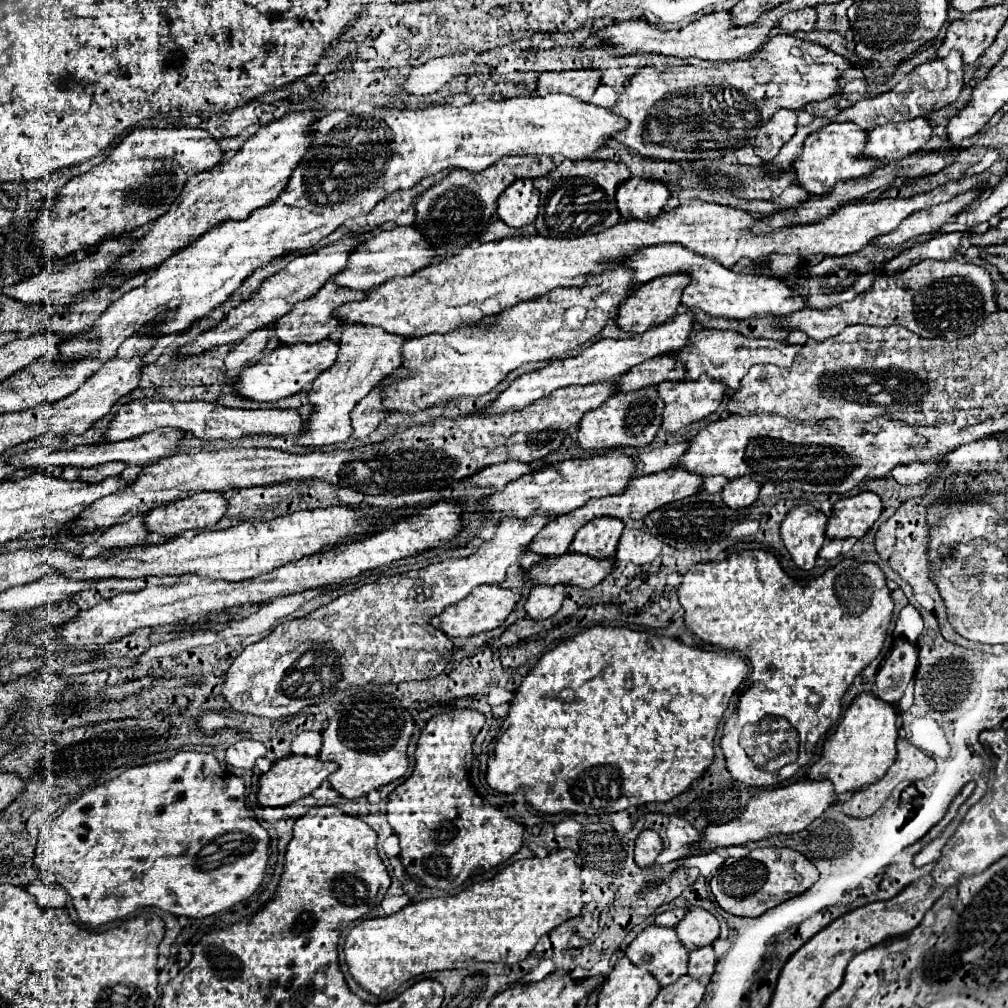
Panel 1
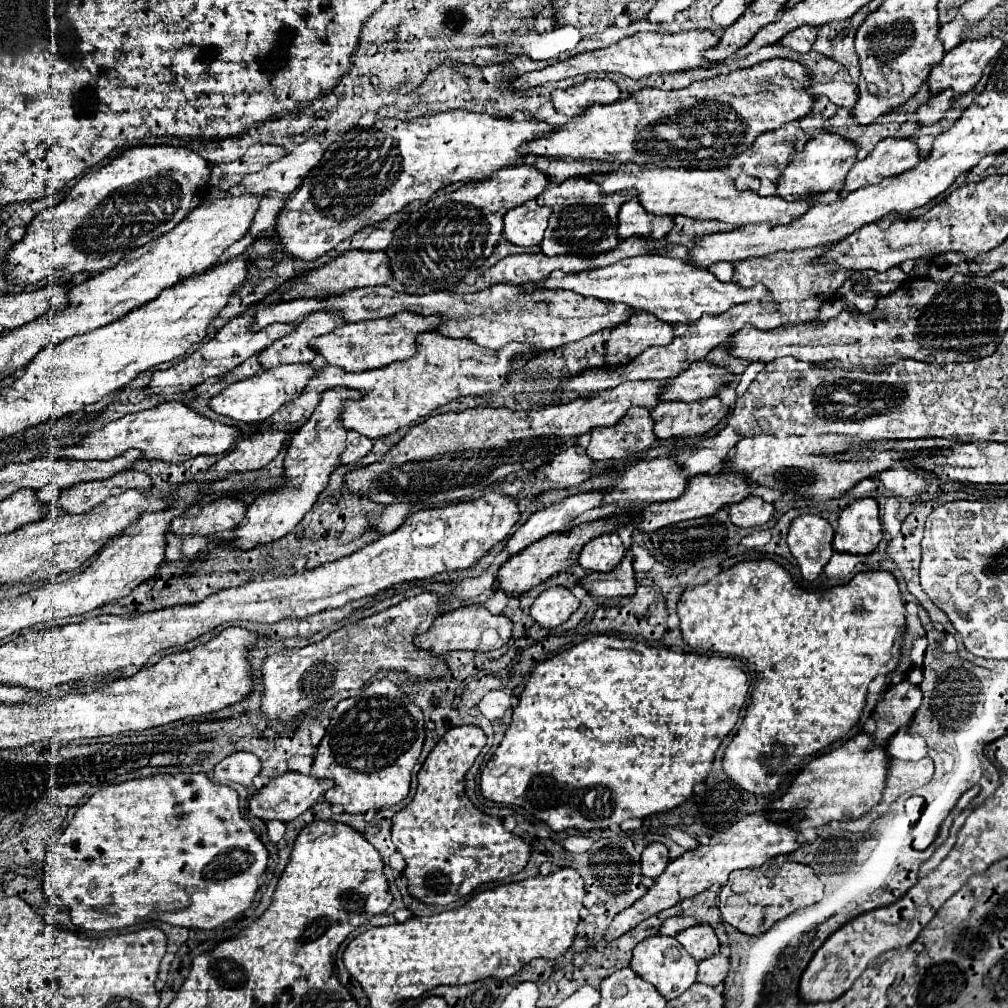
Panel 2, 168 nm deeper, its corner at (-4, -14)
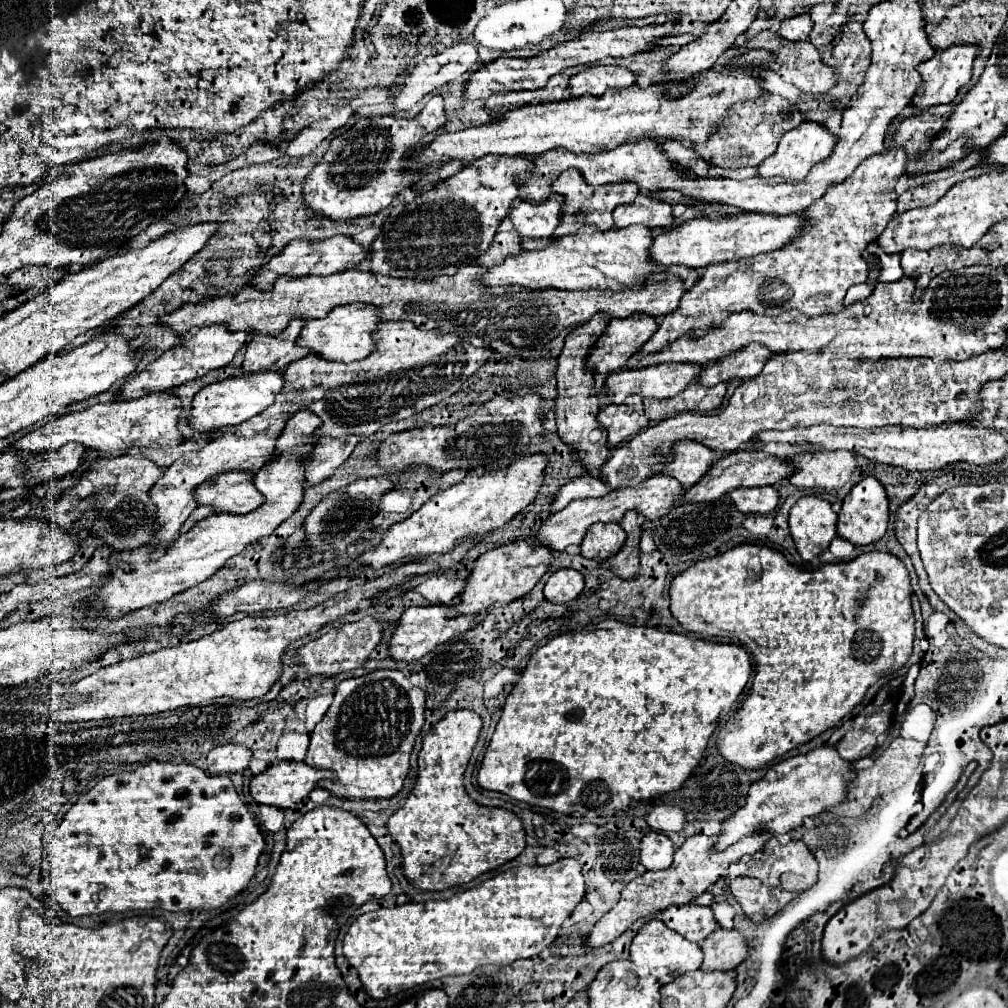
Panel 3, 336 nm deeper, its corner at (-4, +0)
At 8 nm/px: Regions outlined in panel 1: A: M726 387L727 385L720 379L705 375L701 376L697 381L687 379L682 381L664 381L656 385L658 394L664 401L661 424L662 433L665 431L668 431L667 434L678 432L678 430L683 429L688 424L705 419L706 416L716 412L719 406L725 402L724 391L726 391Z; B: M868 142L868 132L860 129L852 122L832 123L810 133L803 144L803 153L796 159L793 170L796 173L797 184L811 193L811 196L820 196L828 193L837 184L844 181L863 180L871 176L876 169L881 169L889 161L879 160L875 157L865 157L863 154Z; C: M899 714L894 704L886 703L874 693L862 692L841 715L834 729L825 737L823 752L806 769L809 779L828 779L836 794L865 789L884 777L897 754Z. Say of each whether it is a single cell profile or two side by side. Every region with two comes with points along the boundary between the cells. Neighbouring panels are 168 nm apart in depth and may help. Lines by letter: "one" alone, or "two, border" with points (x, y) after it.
A: one
B: one
C: one

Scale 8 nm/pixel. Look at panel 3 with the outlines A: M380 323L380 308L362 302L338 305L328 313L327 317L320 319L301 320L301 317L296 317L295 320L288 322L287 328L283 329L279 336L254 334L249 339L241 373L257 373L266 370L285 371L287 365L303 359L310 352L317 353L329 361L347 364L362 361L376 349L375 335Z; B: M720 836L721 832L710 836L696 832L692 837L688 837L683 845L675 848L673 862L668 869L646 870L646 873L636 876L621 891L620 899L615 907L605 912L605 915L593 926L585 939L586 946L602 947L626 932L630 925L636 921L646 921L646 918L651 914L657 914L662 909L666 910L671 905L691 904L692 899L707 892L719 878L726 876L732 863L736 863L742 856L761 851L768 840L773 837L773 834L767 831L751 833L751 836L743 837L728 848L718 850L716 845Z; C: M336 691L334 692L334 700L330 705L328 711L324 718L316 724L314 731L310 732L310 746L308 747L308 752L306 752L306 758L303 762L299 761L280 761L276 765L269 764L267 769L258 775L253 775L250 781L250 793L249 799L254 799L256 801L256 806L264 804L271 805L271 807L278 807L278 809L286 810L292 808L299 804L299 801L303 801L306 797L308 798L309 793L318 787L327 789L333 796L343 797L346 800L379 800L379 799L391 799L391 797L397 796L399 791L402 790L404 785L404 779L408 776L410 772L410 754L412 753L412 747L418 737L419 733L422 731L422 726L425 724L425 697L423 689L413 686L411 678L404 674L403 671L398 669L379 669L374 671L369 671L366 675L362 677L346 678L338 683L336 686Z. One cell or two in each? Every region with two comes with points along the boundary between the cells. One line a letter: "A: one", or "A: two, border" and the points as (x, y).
A: two, border (306, 320), (296, 342), (310, 351)
B: one
C: two, border (302, 762), (312, 767), (327, 768), (333, 774), (323, 778), (317, 784), (319, 786)

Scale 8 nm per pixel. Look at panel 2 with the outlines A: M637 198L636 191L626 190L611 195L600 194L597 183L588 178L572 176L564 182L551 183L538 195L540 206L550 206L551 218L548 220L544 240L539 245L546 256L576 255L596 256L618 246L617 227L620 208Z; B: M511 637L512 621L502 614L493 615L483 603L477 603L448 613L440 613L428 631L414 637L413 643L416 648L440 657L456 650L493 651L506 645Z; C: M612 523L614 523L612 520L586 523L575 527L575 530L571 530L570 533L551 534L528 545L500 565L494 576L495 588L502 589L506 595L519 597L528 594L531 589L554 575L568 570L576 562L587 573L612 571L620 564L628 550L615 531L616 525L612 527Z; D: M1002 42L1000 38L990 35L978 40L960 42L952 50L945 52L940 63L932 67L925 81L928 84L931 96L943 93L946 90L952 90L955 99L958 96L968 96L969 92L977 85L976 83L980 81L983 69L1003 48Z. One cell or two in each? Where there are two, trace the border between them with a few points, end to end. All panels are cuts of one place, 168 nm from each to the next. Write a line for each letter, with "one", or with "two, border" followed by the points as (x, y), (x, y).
A: one
B: one
C: two, border (615, 531), (605, 532), (592, 538), (581, 549), (578, 561)
D: one

